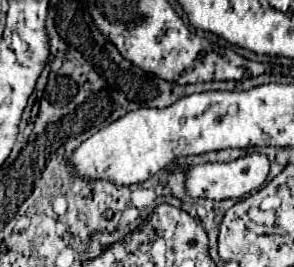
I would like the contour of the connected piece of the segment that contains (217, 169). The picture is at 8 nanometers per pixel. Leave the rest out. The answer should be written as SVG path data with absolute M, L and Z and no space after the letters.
M248 153L240 159L228 161L228 163L204 163L204 165L194 165L194 167L184 167L184 175L186 175L186 193L194 199L214 199L214 201L222 201L222 199L230 199L230 197L242 197L246 193L250 193L252 189L262 187L262 183L266 181L270 171L270 161L266 155L262 153Z

